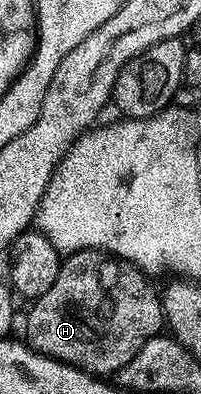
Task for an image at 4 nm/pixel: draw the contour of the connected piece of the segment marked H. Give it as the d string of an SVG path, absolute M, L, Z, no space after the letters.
M76 250L68 253L59 263L57 280L53 288L30 303L26 311L29 318L29 336L26 345L37 354L55 358L76 366L92 376L115 376L149 340L160 337L165 326L163 299L160 291L150 286L148 275L126 262L101 250Z

